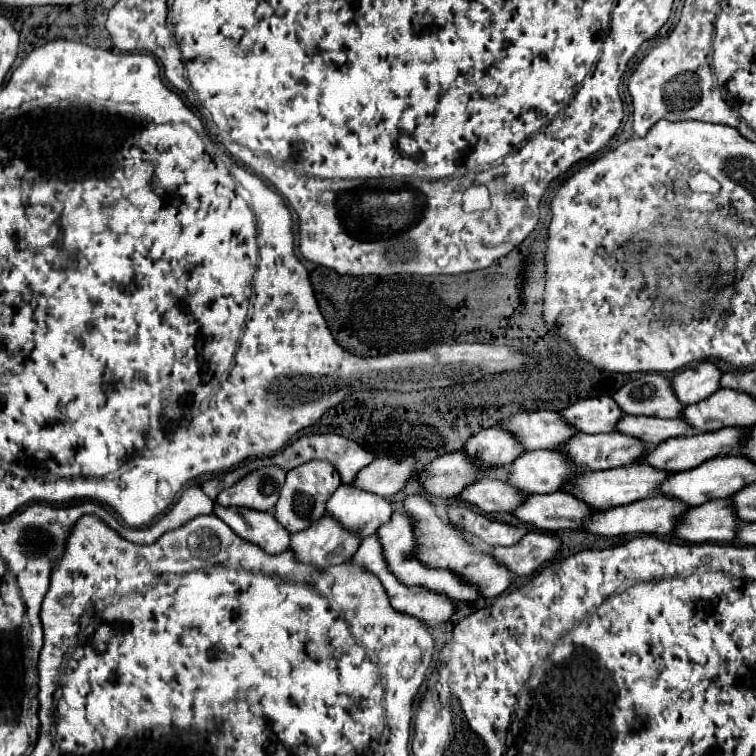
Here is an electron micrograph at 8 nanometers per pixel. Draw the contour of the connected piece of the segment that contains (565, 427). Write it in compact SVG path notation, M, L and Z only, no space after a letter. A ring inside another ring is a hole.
M523 411L499 421L499 425L519 437L525 451L557 449L563 441L577 433L575 427L565 423L559 413L553 411Z

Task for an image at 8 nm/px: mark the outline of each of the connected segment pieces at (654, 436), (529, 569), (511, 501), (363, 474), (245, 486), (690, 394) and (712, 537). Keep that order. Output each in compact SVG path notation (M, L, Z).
M623 415L619 425L615 425L617 433L631 435L651 447L659 445L661 441L669 437L685 435L691 427L685 421L679 419L659 419L659 417L635 417L635 415Z
M529 531L519 543L511 547L493 547L489 553L513 575L521 577L535 573L535 569L539 569L541 563L553 559L559 547L561 541L557 537L543 535L539 531Z
M481 477L479 481L467 485L463 493L459 493L459 499L465 503L471 503L479 507L483 513L497 513L497 511L513 511L521 505L525 499L525 493L519 493L513 485L499 479Z
M413 457L375 459L357 473L351 485L381 497L391 497L405 487L407 479L413 473L413 465L415 465Z
M263 467L245 475L233 487L223 489L215 505L223 507L249 507L257 511L271 511L279 499L285 481L285 469Z
M705 361L673 375L669 381L671 381L675 397L683 405L691 405L715 393L719 389L719 377L721 377L721 371L711 361Z
M715 499L707 501L699 507L689 507L683 517L677 521L675 535L681 537L687 543L731 543L735 539L735 529L737 529L737 517L731 507L729 499Z

